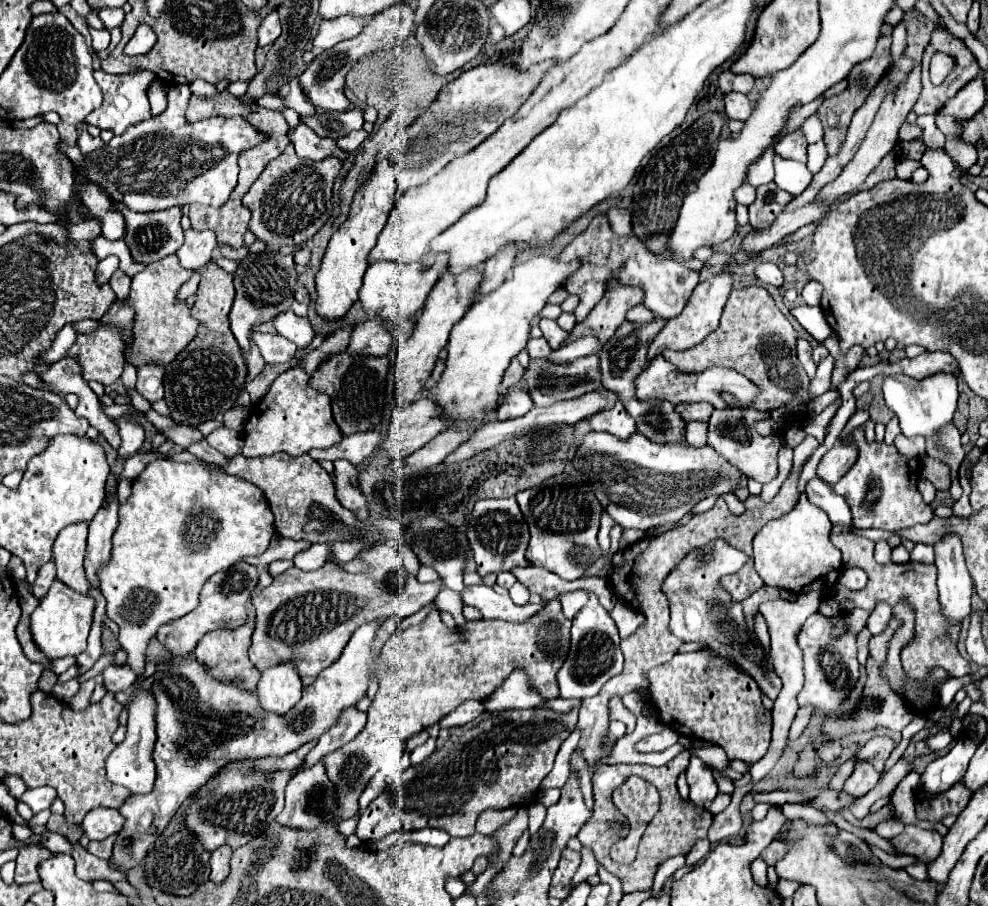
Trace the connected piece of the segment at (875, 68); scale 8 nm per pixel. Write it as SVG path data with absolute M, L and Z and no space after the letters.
M883 24L883 34L881 34L881 40L877 42L877 48L875 48L875 52L873 52L873 56L871 58L867 58L867 60L863 60L863 62L859 62L855 68L853 68L853 72L847 76L847 88L841 92L841 94L837 94L835 98L829 98L831 102L823 102L823 106L819 108L819 118L821 118L821 122L825 122L825 108L831 104L833 108L837 108L837 112L839 112L839 126L837 128L827 128L827 124L823 124L823 128L825 128L825 144L827 144L827 150L831 150L831 152L837 152L837 148L841 146L841 140L845 138L845 132L847 132L847 124L849 124L849 120L851 120L851 116L853 116L853 112L861 106L861 104L865 104L865 100L867 100L867 96L871 94L871 90L875 88L875 84L881 80L881 76L885 74L885 70L887 70L887 66L889 66L889 46L891 46L891 32L893 32L893 28L889 26L889 24Z

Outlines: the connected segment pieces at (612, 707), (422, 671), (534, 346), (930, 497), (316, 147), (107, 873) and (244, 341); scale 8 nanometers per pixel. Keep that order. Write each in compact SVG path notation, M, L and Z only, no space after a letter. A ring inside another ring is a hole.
M615 697L609 702L610 720L622 720L628 727L628 733L633 732L636 726L636 717L622 703L622 699Z
M555 598L521 624L481 618L467 622L461 630L449 630L433 610L421 624L397 630L383 646L389 672L379 682L377 698L367 712L367 726L355 740L323 758L329 778L337 784L341 816L351 818L353 808L359 808L359 796L379 770L382 756L402 756L413 734L439 722L463 700L485 700L501 684L493 678L505 678L515 666L523 666L547 700L557 698L555 674L569 652L569 628L571 620L563 616Z
M537 338L537 340L529 340L529 344L527 344L527 348L525 348L527 352L529 352L529 356L535 360L535 358L545 358L545 356L549 356L549 352L551 352L551 348L549 348L549 344L543 340L543 338Z
M924 477L920 478L921 481L918 482L918 491L921 493L923 500L927 504L931 504L933 500L935 500L935 494L937 494L937 490L933 488L933 484L929 480Z
M299 120L299 126L289 128L289 140L295 146L295 152L301 158L309 158L309 160L325 160L329 156L337 156L337 158L345 158L347 154L341 152L335 142L331 138L319 138L315 136L315 132L311 128L307 128L305 122Z
M73 848L73 860L77 864L77 876L87 880L87 882L95 882L95 880L109 880L109 882L125 882L127 874L119 872L119 870L111 870L107 860L101 860L93 854L89 854L87 850L81 848Z
M273 252L273 254L251 254L235 272L235 302L229 314L231 332L235 334L243 352L249 352L249 336L255 324L263 324L275 320L281 312L287 312L293 304L293 284L297 280L297 270L293 256L289 252Z

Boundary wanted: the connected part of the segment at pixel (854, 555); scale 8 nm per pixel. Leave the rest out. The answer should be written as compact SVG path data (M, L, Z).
M833 528L831 540L843 552L843 566L859 566L869 574L867 586L863 590L857 590L857 592L851 592L837 582L837 586L833 586L833 592L831 592L831 598L837 604L849 600L857 606L857 602L863 602L865 610L875 610L875 606L879 602L887 602L889 606L895 606L901 600L905 600L913 608L913 612L915 612L915 638L901 650L903 670L907 672L907 678L911 682L925 680L929 668L933 668L933 666L943 666L955 678L967 676L971 672L969 662L961 658L957 648L949 648L949 644L945 644L945 636L941 636L941 632L945 632L945 620L941 620L941 608L937 604L937 584L935 584L937 568L935 568L935 564L917 564L917 562L893 564L893 562L889 562L889 564L881 566L873 560L871 546L875 546L875 544L871 540L867 540L863 536L841 536L841 528Z

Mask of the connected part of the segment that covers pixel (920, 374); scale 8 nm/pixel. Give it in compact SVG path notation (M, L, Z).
M941 350L939 352L923 352L913 360L903 358L901 362L887 366L885 370L889 374L905 374L905 376L911 376L917 380L921 380L925 376L939 374L939 372L953 374L953 376L959 374L959 366L957 366L955 358L949 352L941 352Z

